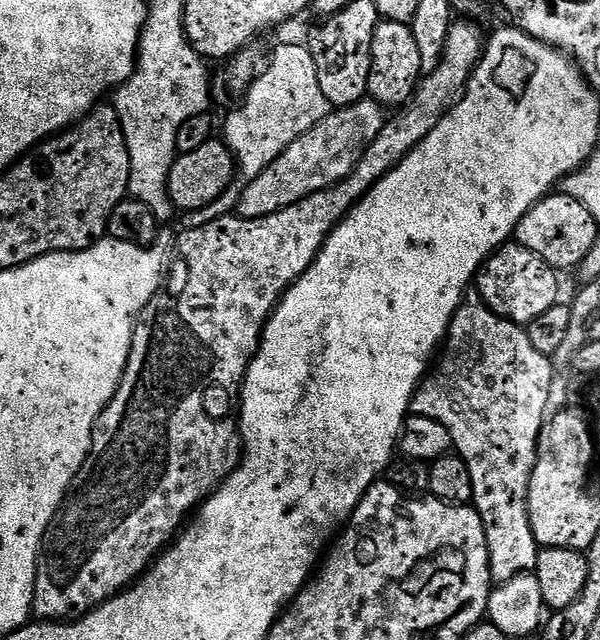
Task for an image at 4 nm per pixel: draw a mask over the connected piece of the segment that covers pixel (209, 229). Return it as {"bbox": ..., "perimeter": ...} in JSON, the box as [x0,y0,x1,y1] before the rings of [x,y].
{"bbox":[32,19,484,623],"perimeter":[[[474,19],[455,20],[448,31],[448,43],[444,43],[444,55],[440,59],[436,71],[425,74],[419,80],[414,96],[410,98],[408,104],[405,107],[399,108],[395,112],[398,113],[395,117],[387,120],[386,124],[382,126],[380,135],[376,135],[373,143],[363,149],[362,158],[358,160],[358,166],[343,181],[338,182],[337,185],[330,189],[316,191],[312,195],[300,199],[300,203],[292,203],[288,207],[281,209],[279,213],[273,213],[267,217],[247,219],[237,215],[227,215],[216,219],[212,223],[208,223],[204,227],[196,227],[195,229],[183,228],[181,230],[182,234],[178,237],[179,261],[174,265],[174,286],[170,290],[167,288],[165,291],[158,292],[150,300],[148,307],[144,307],[144,311],[139,315],[138,322],[134,328],[132,351],[130,352],[130,358],[126,364],[126,370],[122,376],[120,387],[116,391],[114,398],[108,402],[104,407],[104,411],[98,416],[98,422],[92,435],[90,454],[87,455],[86,461],[80,467],[76,479],[70,484],[70,489],[58,509],[58,514],[53,517],[50,525],[46,528],[46,534],[42,540],[42,548],[38,554],[38,578],[34,584],[36,592],[32,613],[35,618],[55,623],[65,622],[75,615],[90,612],[97,605],[103,605],[110,598],[121,593],[123,589],[133,585],[154,564],[159,554],[171,544],[172,538],[183,528],[187,518],[226,480],[236,461],[236,453],[234,457],[234,453],[230,448],[234,445],[234,437],[236,441],[240,433],[242,384],[246,381],[246,372],[252,363],[252,359],[258,353],[258,346],[262,344],[262,333],[266,330],[266,322],[274,314],[274,308],[278,306],[282,296],[286,294],[286,290],[291,289],[302,278],[304,271],[308,271],[308,267],[312,267],[312,263],[318,257],[318,253],[322,249],[324,242],[328,239],[328,235],[342,222],[347,211],[384,174],[395,169],[429,133],[436,131],[436,127],[443,115],[454,106],[455,101],[463,96],[464,90],[466,90],[470,82],[470,77],[473,75],[474,69],[482,57],[484,48],[484,33],[482,37],[482,29],[477,25],[478,23]]]}

